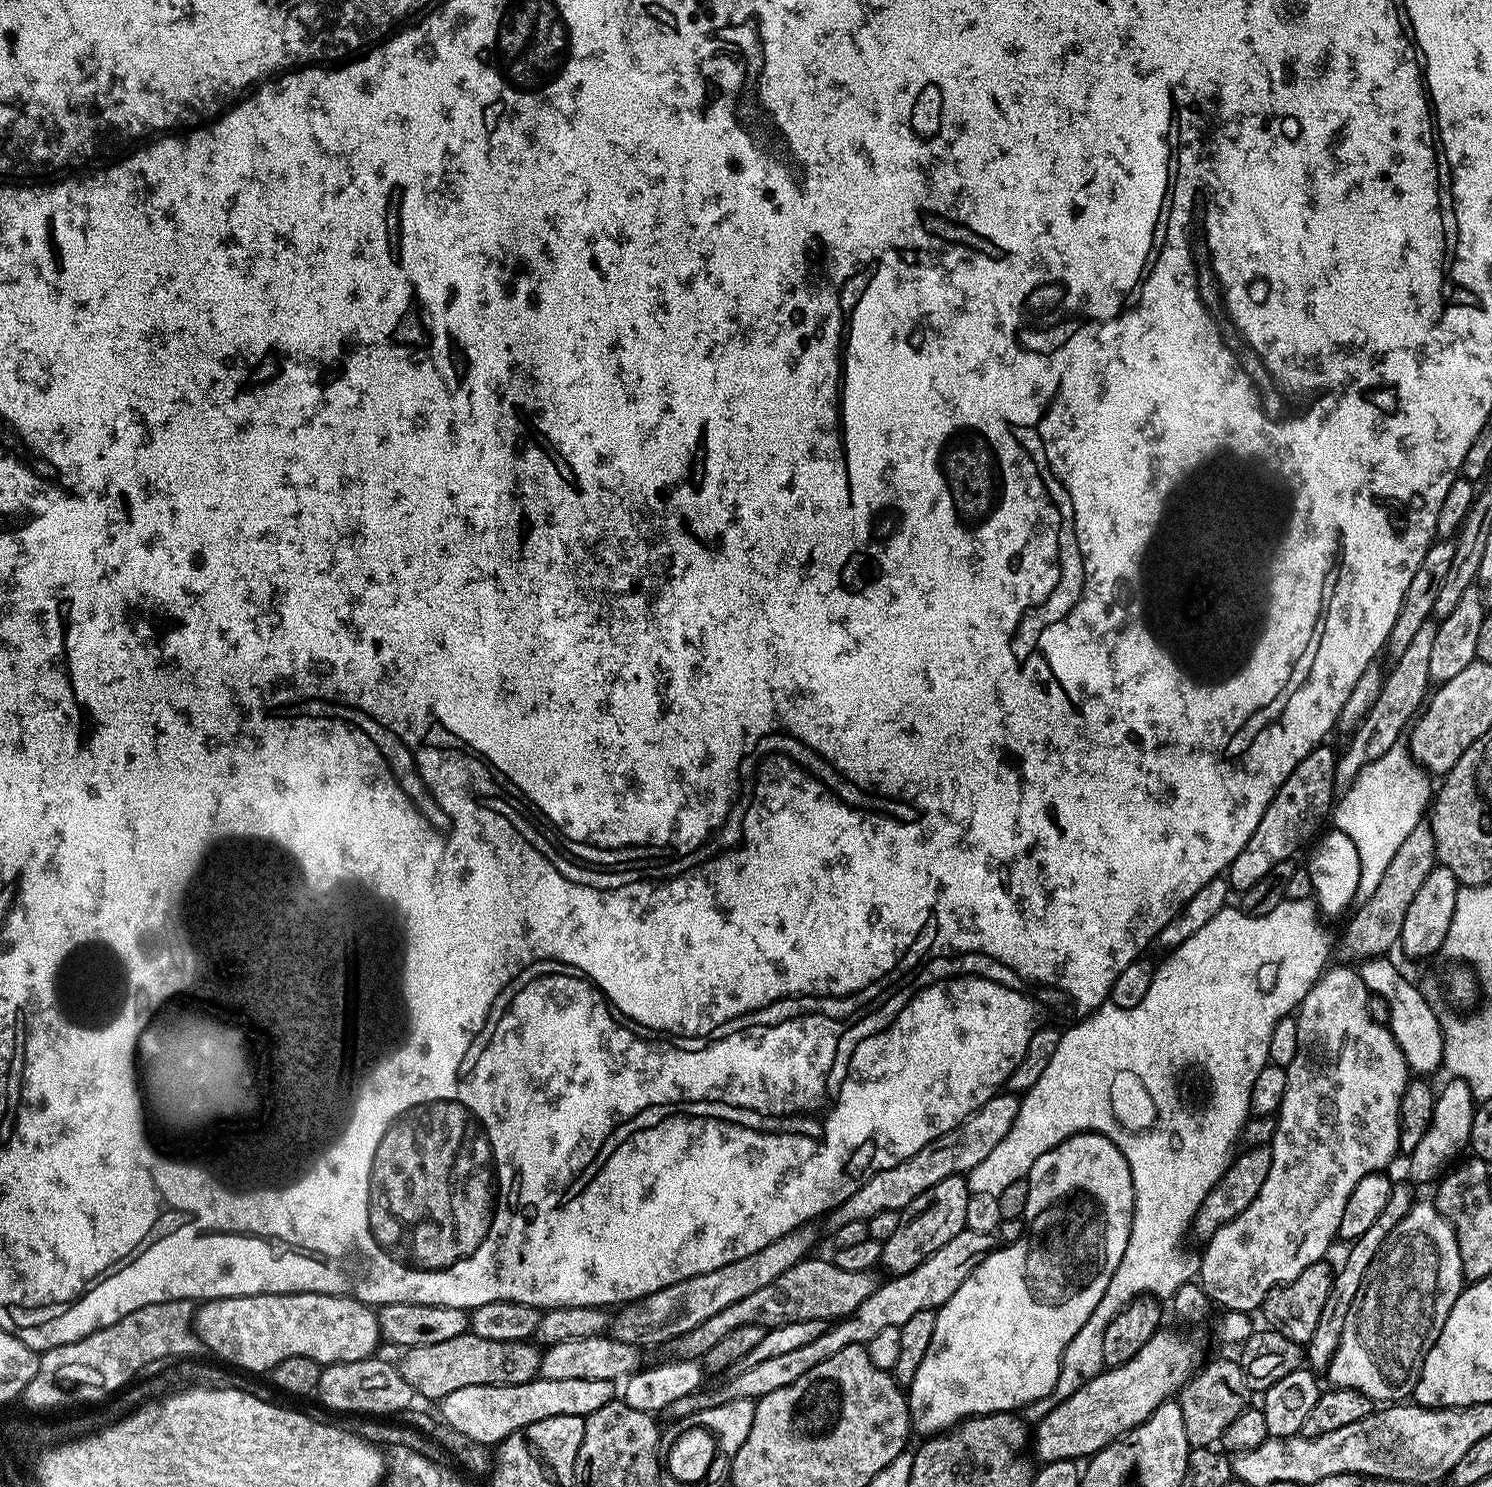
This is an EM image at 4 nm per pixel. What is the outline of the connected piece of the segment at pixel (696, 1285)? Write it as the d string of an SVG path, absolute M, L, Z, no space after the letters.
M812 1226L795 1228L790 1234L782 1234L770 1246L758 1250L758 1254L749 1254L747 1258L738 1258L738 1262L730 1262L730 1266L718 1266L718 1270L710 1270L706 1274L698 1274L694 1278L686 1278L674 1286L666 1286L654 1294L645 1296L627 1306L611 1317L610 1335L618 1342L626 1342L637 1346L644 1344L667 1345L677 1340L682 1334L694 1330L694 1326L702 1326L706 1318L726 1310L726 1306L734 1306L734 1302L755 1294L761 1286L766 1286L778 1278L778 1274L786 1274L790 1266L805 1259L816 1242L816 1232Z

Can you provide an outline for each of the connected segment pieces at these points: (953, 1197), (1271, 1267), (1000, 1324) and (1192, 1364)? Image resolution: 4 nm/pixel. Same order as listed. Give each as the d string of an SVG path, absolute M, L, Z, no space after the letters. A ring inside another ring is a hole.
M964 1176L942 1178L938 1186L930 1186L930 1190L918 1194L918 1198L910 1202L910 1206L900 1209L898 1230L894 1230L894 1234L890 1234L890 1238L883 1241L884 1249L880 1255L879 1267L885 1268L892 1276L901 1276L917 1268L926 1258L930 1258L934 1250L942 1250L942 1246L946 1246L946 1242L950 1242L954 1234L965 1231L968 1199L970 1193Z
M1332 966L1313 984L1310 994L1306 994L1306 998L1295 1013L1298 1026L1298 1054L1294 1054L1294 1062L1290 1062L1287 1066L1286 1094L1280 1103L1280 1111L1276 1116L1277 1130L1270 1143L1272 1149L1270 1174L1266 1174L1266 1182L1262 1182L1262 1190L1258 1190L1258 1198L1254 1198L1254 1202L1250 1202L1250 1206L1246 1206L1242 1214L1223 1224L1206 1241L1203 1245L1204 1253L1201 1251L1198 1256L1200 1262L1198 1283L1208 1295L1209 1301L1213 1305L1221 1304L1221 1309L1230 1312L1255 1313L1255 1308L1257 1311L1263 1305L1266 1294L1270 1294L1272 1288L1289 1284L1291 1280L1298 1278L1298 1274L1302 1274L1302 1270L1306 1270L1306 1266L1325 1259L1329 1255L1327 1252L1332 1239L1334 1241L1337 1239L1342 1222L1342 1210L1346 1210L1346 1202L1354 1191L1354 1186L1358 1186L1358 1182L1362 1182L1366 1174L1384 1172L1387 1164L1400 1152L1400 1107L1404 1092L1410 1083L1410 1069L1402 1050L1396 1044L1396 1039L1392 1037L1391 1028L1379 1024L1371 1017L1368 1009L1369 995L1368 988L1362 982L1360 973L1355 967Z
M1077 1132L1075 1136L1068 1136L1058 1146L1046 1150L1046 1154L1038 1158L1038 1162L1034 1162L1026 1179L1030 1186L1030 1198L1026 1198L1024 1211L1024 1216L1027 1217L1027 1232L1020 1240L1005 1243L989 1252L980 1265L968 1275L966 1282L962 1282L962 1286L958 1286L958 1290L954 1290L952 1297L936 1312L934 1338L930 1338L930 1350L926 1350L926 1358L922 1358L918 1374L914 1374L914 1382L906 1388L908 1413L912 1416L911 1427L915 1431L917 1428L918 1431L924 1432L923 1434L939 1434L953 1428L961 1420L967 1420L969 1416L988 1416L992 1412L1016 1412L1046 1398L1058 1382L1060 1363L1066 1346L1070 1346L1074 1334L1078 1334L1078 1330L1086 1326L1086 1318L1090 1318L1098 1302L1102 1302L1102 1294L1106 1294L1106 1286L1110 1286L1110 1278L1114 1278L1114 1270L1118 1270L1118 1262L1122 1262L1122 1254L1126 1250L1132 1229L1136 1191L1130 1178L1130 1166L1122 1150L1118 1150L1118 1146L1109 1136L1097 1132Z
M1167 1330L1155 1332L1150 1342L1146 1342L1146 1346L1142 1346L1142 1350L1138 1350L1138 1354L1130 1358L1130 1362L1117 1364L1099 1372L1096 1377L1086 1382L1086 1386L1082 1386L1082 1390L1074 1390L1074 1394L1070 1394L1066 1402L1054 1406L1054 1410L1050 1410L1046 1418L1038 1421L1034 1428L1034 1452L1036 1448L1037 1456L1035 1459L1049 1464L1055 1460L1079 1461L1080 1456L1084 1456L1083 1458L1095 1456L1107 1444L1134 1430L1142 1422L1146 1422L1146 1418L1150 1418L1154 1410L1158 1410L1158 1406L1173 1399L1197 1368L1196 1348L1186 1337Z

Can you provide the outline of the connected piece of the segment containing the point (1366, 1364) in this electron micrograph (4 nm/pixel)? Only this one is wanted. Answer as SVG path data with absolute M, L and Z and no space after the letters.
M1413 1203L1406 1218L1388 1233L1384 1245L1366 1270L1362 1286L1350 1306L1350 1314L1346 1314L1342 1342L1338 1342L1338 1350L1334 1350L1334 1358L1328 1363L1327 1383L1358 1390L1373 1402L1407 1401L1416 1391L1424 1356L1430 1354L1434 1342L1438 1342L1438 1334L1442 1334L1442 1326L1446 1326L1446 1318L1465 1284L1456 1232L1450 1222L1437 1210L1435 1203Z

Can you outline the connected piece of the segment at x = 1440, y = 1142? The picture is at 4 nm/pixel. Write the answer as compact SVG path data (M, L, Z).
M1452 1078L1449 1081L1441 1092L1439 1089L1437 1093L1430 1127L1427 1128L1422 1141L1418 1142L1418 1146L1408 1156L1411 1176L1422 1184L1437 1181L1447 1168L1463 1155L1462 1150L1465 1151L1469 1147L1476 1101L1473 1098L1473 1092L1464 1080Z

